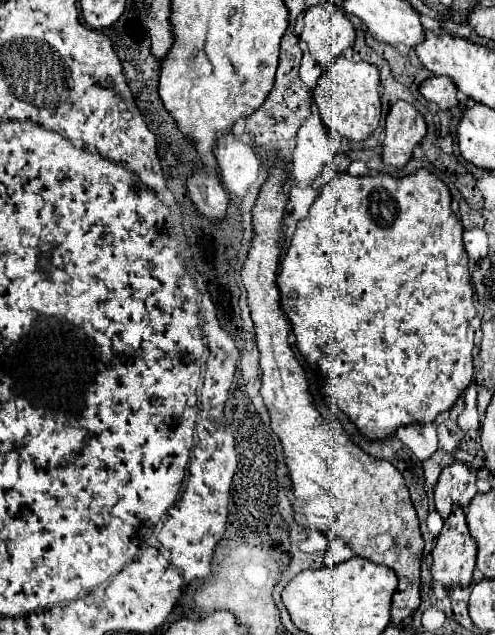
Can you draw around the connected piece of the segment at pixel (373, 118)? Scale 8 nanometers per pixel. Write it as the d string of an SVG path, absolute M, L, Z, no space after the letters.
M347 58L335 60L335 64L323 72L313 88L313 102L319 110L323 124L351 142L363 142L377 126L381 118L381 98L377 94L379 70L369 62L353 62Z

